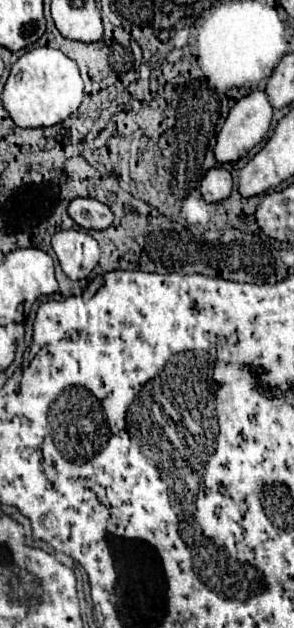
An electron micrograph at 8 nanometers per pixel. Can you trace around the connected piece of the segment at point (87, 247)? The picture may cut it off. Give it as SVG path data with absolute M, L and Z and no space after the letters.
M83 229L59 231L53 235L51 245L57 253L63 273L73 281L85 279L97 265L101 253L97 241Z

